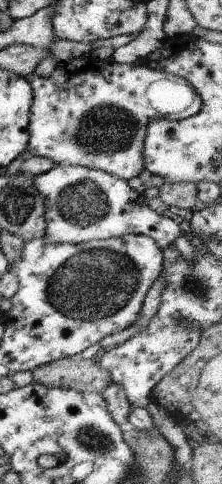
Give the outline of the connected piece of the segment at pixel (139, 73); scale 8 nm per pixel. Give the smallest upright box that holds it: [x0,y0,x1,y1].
[23,58,201,181]

